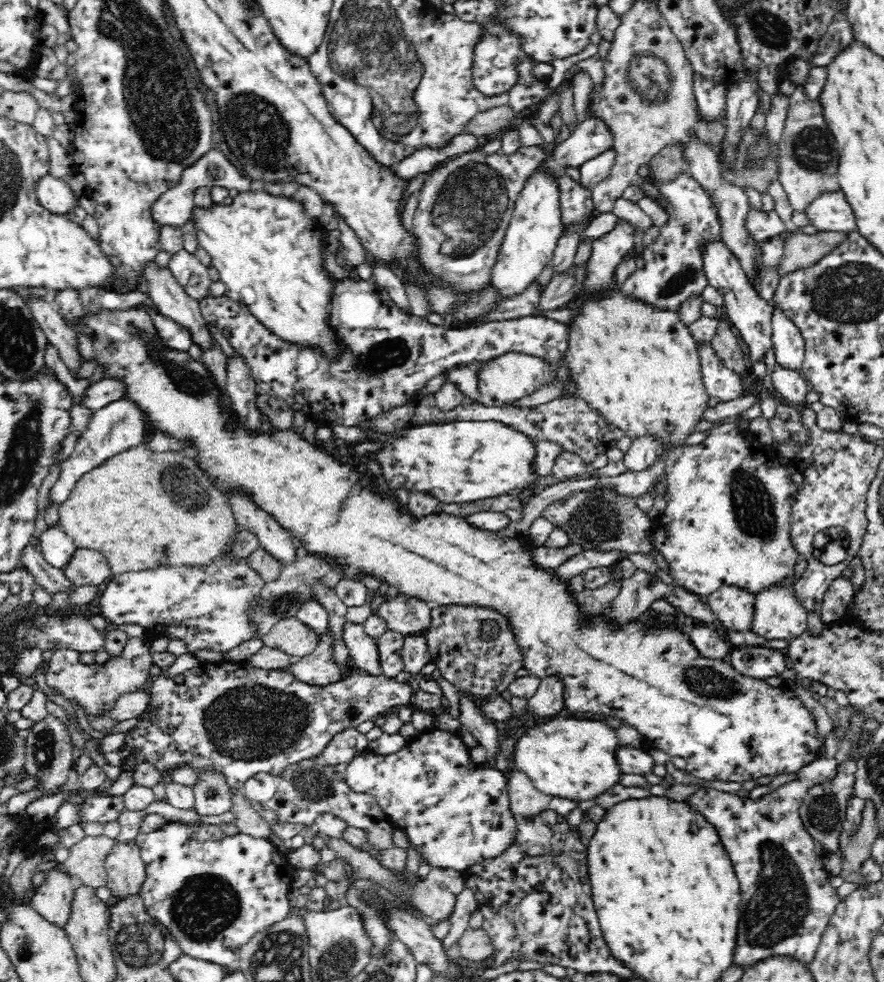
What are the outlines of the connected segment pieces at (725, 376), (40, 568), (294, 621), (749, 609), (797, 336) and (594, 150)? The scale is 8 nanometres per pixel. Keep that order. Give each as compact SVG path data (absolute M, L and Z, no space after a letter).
M695 340L699 354L701 381L710 397L729 401L746 394L744 379L724 365L711 343Z
M28 543L21 550L22 566L25 571L34 577L35 585L43 588L52 596L67 594L68 597L76 592L77 586L66 577L64 571L50 566L40 552L39 547Z
M286 616L260 639L265 646L300 658L310 655L317 648L319 635L297 616Z
M724 585L703 596L703 599L720 624L726 626L729 631L750 630L755 601L752 591L736 585Z
M773 307L771 325L776 362L800 370L806 354L806 341L800 328L784 311L784 307Z
M586 117L570 130L570 136L556 146L554 153L541 164L555 176L568 167L578 168L584 162L613 149L613 132L604 119Z

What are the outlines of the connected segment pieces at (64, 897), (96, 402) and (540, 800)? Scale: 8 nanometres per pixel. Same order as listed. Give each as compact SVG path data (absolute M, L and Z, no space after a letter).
M50 869L44 886L34 888L32 909L52 926L64 929L72 915L75 885L77 881L68 873Z
M104 377L91 384L82 395L82 403L96 410L128 394L128 385L120 377Z
M512 767L506 776L505 786L507 786L509 809L516 817L519 815L531 817L548 809L552 796L540 792L526 775Z

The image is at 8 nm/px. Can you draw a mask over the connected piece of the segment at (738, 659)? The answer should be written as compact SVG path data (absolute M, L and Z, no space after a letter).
M760 645L733 648L727 660L729 666L742 677L760 681L780 677L786 669L786 659L778 650Z

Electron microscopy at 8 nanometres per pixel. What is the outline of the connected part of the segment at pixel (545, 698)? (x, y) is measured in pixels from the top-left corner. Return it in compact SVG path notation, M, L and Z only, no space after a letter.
M560 673L544 675L533 698L528 700L528 710L532 718L543 719L560 714L564 707L565 683Z

